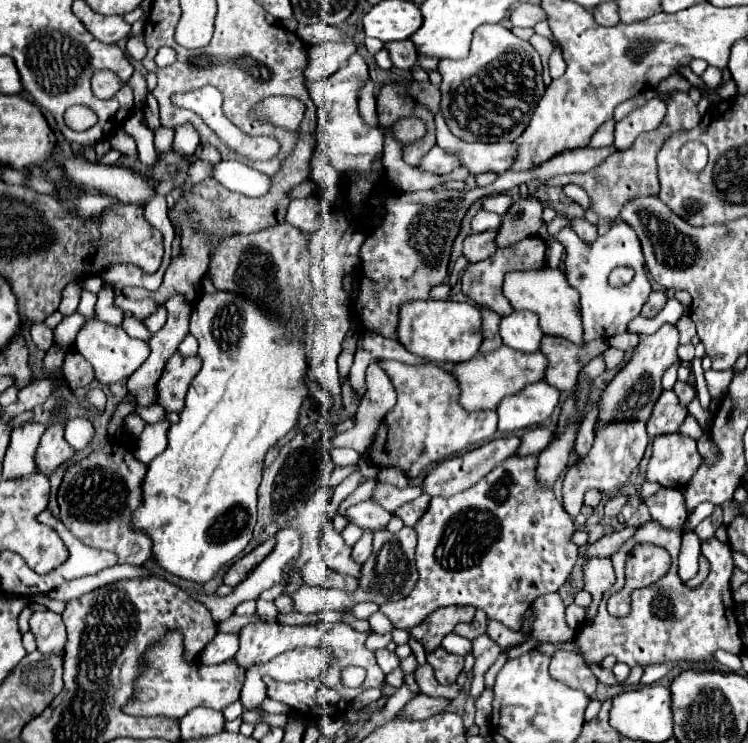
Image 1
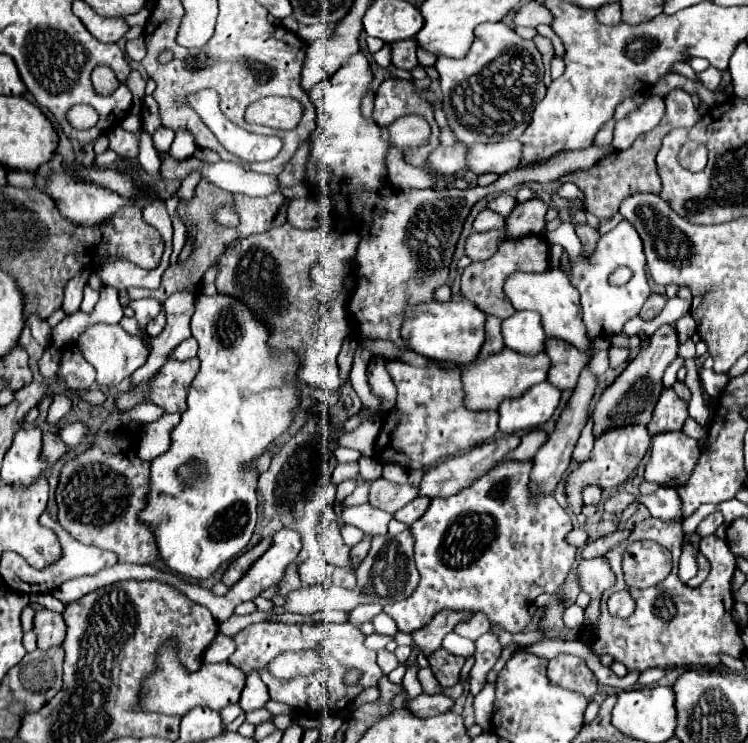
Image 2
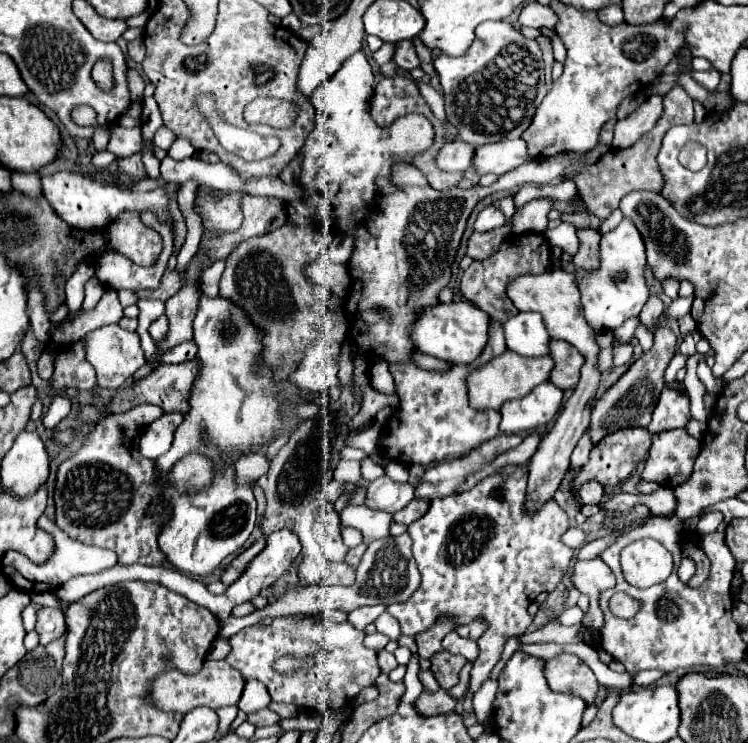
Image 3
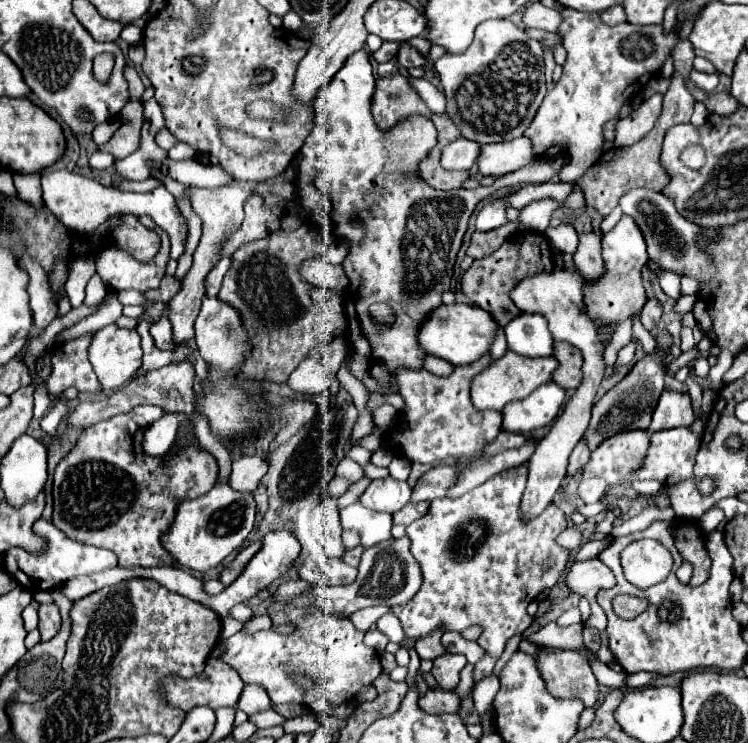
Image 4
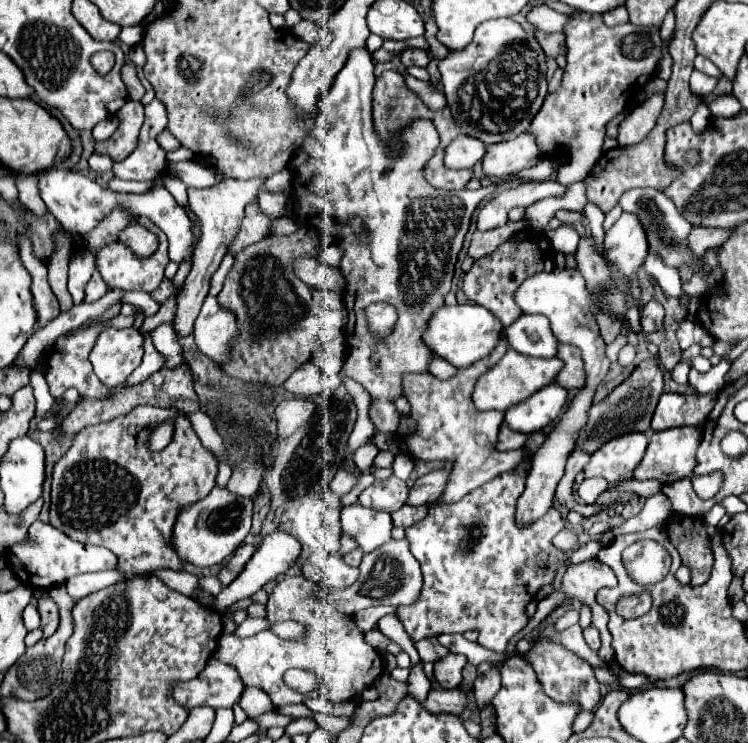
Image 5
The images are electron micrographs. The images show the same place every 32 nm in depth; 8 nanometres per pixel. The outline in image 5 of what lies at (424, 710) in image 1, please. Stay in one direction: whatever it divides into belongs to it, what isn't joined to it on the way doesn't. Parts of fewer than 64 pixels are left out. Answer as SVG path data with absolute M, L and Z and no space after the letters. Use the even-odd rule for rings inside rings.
M438 688L438 690L430 690L428 700L424 700L422 704L424 708L428 708L430 712L448 712L448 714L462 714L468 706L468 694L462 692L460 688Z

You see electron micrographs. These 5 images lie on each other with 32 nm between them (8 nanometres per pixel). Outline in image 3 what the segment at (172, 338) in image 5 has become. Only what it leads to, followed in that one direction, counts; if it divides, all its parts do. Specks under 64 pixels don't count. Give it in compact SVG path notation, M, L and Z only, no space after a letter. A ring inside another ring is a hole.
M160 316L158 320L154 320L150 324L150 336L154 338L156 344L160 344L166 338L166 334L168 334L168 318L166 316Z

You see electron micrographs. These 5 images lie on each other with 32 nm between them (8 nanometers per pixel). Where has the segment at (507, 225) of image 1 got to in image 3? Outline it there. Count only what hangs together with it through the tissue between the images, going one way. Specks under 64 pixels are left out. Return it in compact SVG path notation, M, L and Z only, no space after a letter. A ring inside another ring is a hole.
M532 200L524 208L518 208L512 226L514 234L544 232L548 226L548 214L554 208L552 200Z

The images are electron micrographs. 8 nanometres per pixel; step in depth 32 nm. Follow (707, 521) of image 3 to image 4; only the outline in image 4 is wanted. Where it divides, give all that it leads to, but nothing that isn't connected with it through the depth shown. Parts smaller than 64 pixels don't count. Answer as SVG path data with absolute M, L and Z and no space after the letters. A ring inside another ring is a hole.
M712 508L708 510L702 518L700 518L700 528L704 528L704 532L712 532L716 530L716 526L724 520L724 512L720 508Z

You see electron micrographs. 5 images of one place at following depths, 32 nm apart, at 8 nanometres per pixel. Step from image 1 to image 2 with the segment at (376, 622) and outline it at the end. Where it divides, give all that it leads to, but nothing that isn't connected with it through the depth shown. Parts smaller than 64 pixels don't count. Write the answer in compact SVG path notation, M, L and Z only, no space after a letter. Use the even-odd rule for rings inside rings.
M384 612L378 614L378 616L372 620L372 624L374 624L374 628L376 628L378 634L386 634L386 636L390 636L390 638L394 638L394 636L398 634L396 622L394 622L392 618L388 618Z

